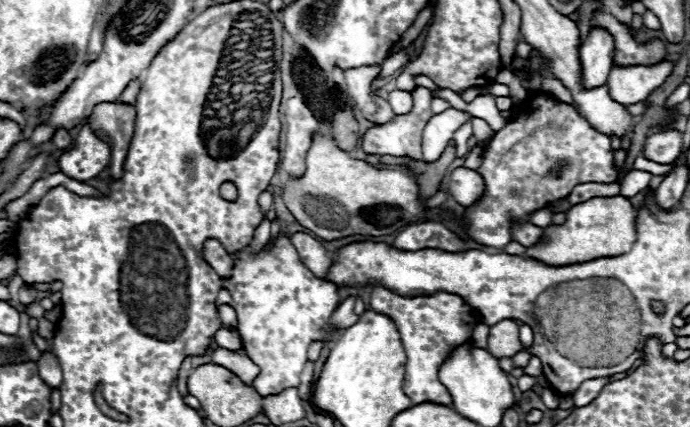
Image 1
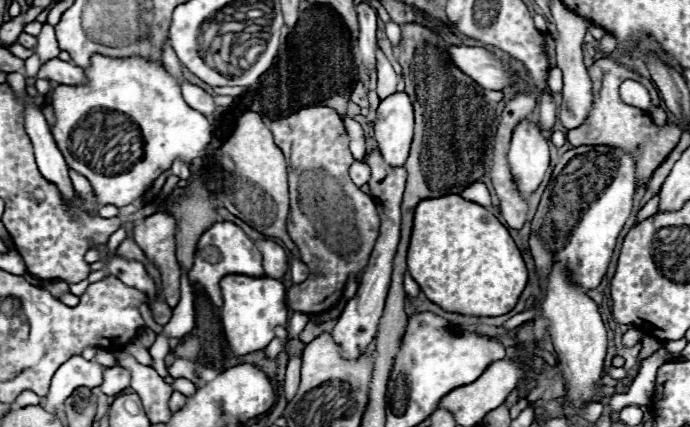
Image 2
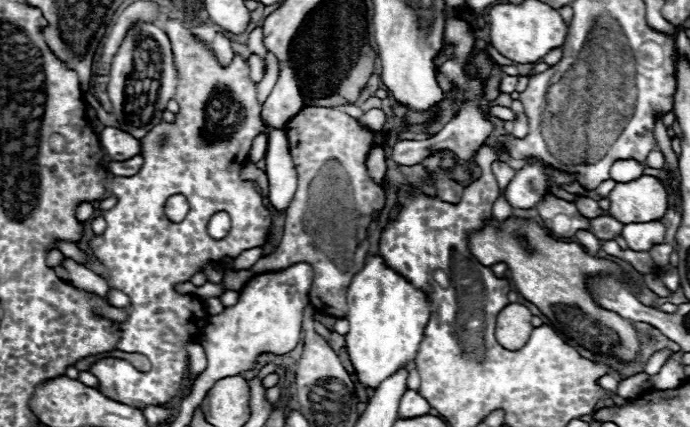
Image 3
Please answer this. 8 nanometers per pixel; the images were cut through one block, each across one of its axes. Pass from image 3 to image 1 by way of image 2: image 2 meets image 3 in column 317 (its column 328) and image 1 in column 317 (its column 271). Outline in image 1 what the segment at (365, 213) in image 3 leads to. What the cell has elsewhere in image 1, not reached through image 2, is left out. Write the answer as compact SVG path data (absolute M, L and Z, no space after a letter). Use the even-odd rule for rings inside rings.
M290 98L284 104L284 120L286 120L286 148L282 170L288 176L300 176L306 170L304 158L310 146L310 134L320 130L320 122L314 118L310 108L300 98Z

